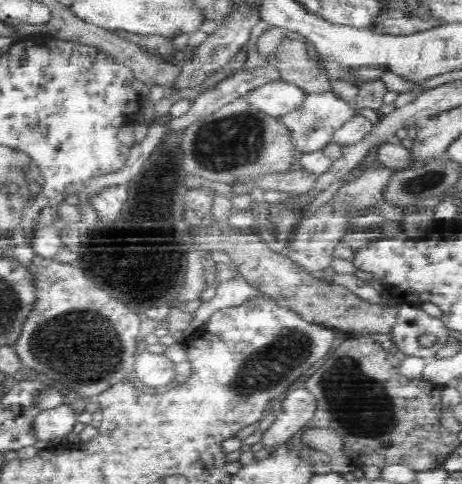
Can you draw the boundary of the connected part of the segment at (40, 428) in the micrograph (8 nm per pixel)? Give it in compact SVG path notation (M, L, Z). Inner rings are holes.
M66 402L39 412L31 423L31 434L36 442L46 441L55 444L59 438L72 434L76 424L75 412Z

